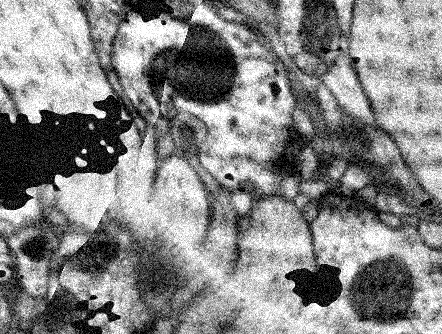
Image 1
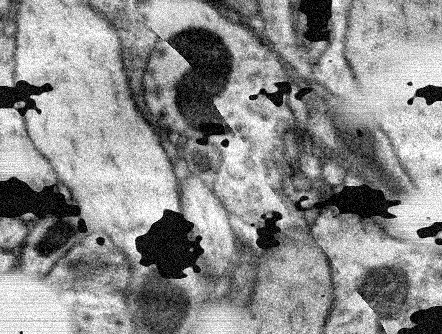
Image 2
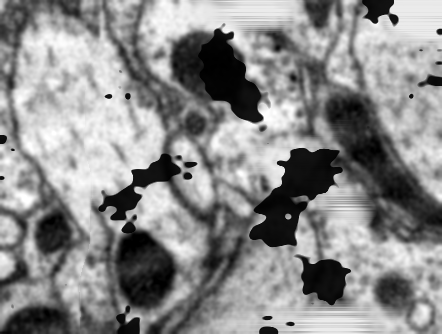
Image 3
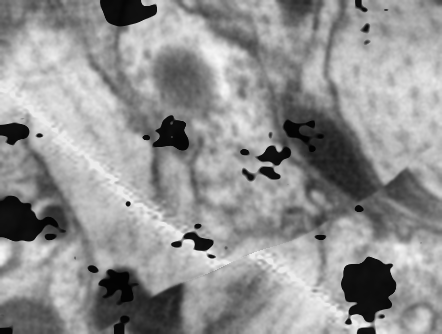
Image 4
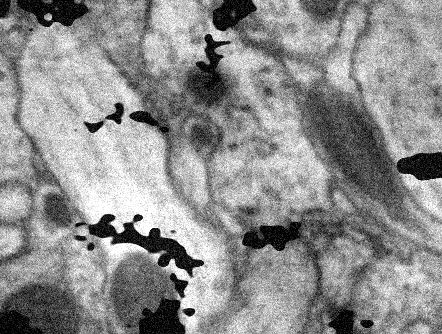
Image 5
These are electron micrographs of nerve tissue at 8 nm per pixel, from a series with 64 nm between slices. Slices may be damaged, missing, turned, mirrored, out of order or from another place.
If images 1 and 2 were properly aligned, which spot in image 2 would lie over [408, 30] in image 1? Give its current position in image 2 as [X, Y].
[409, 35]

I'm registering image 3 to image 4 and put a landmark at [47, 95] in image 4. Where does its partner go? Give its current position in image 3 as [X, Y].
[61, 100]

